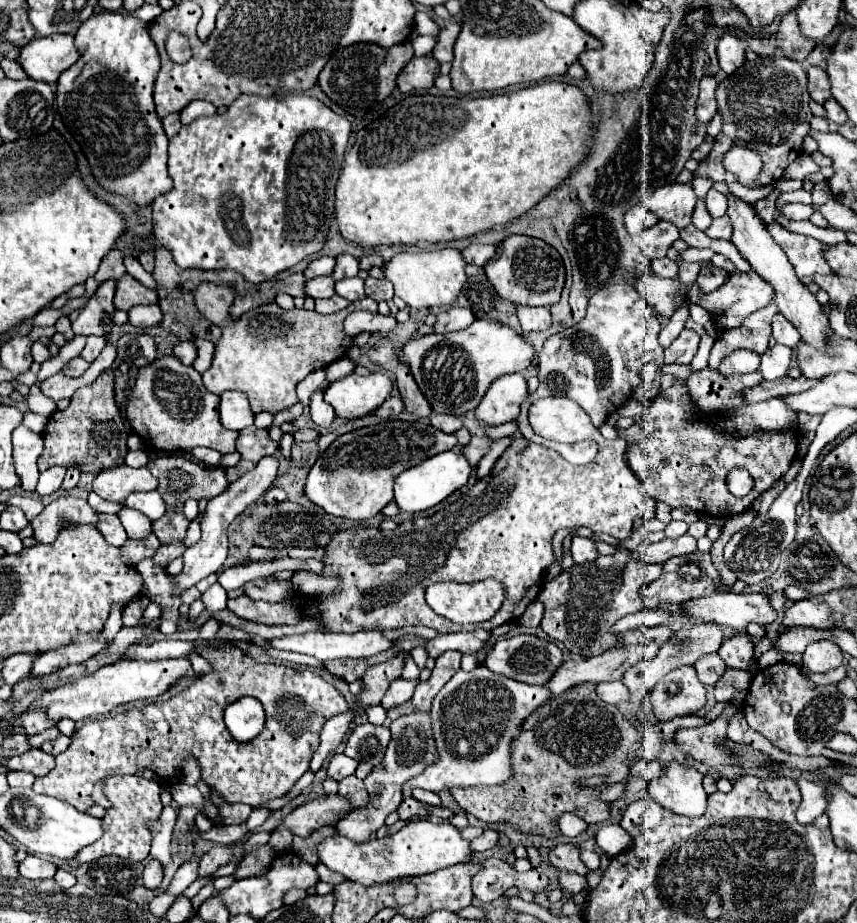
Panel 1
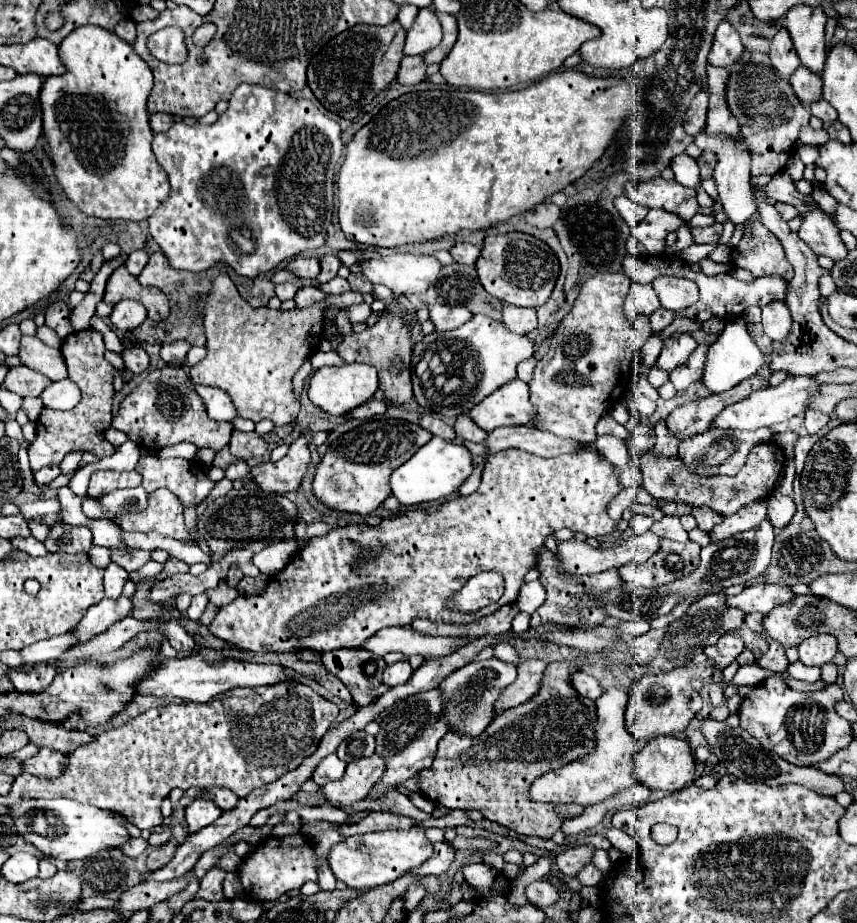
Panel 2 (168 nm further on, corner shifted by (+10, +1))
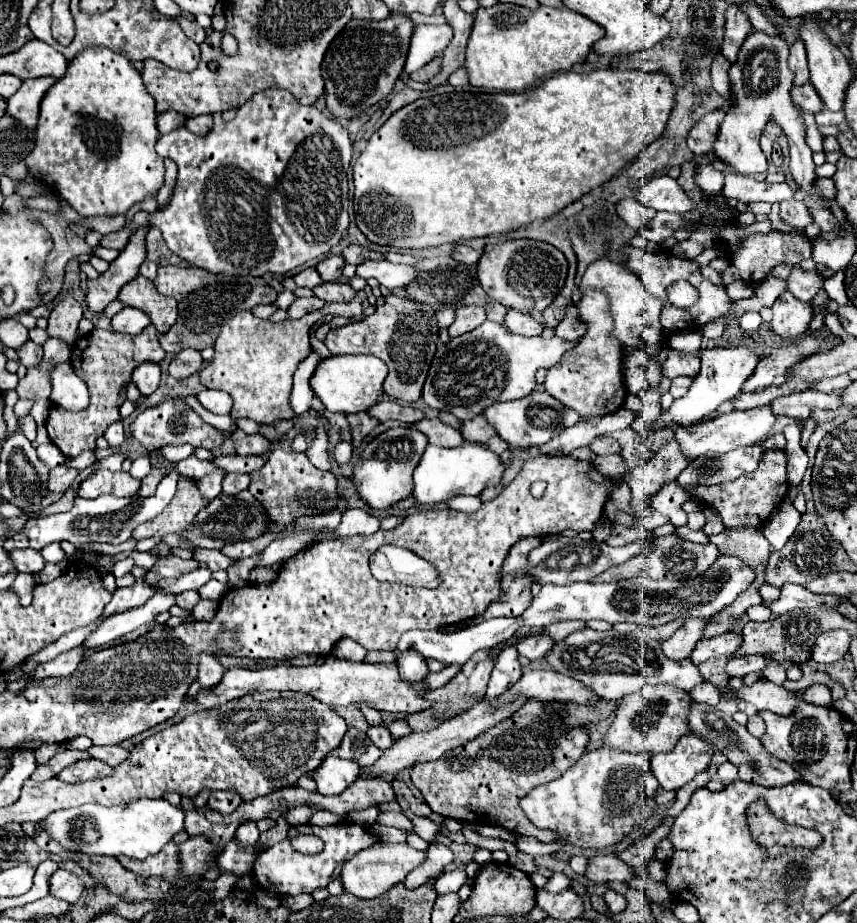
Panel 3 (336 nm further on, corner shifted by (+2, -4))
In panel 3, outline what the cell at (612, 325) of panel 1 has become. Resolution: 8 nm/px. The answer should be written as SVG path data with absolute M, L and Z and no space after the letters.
M586 291L578 303L578 315L588 325L586 335L580 339L578 347L564 353L562 361L548 369L544 387L566 407L580 413L582 421L592 417L602 417L606 413L614 413L624 403L626 387L622 389L622 345L614 339L612 333L612 317L608 313L608 297L598 291Z

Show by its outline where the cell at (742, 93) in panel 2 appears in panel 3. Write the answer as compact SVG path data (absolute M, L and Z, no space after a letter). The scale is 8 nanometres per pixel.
M770 123L770 125L764 129L762 137L760 137L760 146L762 151L766 153L767 159L770 161L772 153L778 151L778 147L788 147L784 131L782 131L778 125Z

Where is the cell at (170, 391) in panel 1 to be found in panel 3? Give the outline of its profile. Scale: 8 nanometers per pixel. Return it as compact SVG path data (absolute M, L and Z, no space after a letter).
M168 397L164 403L152 407L152 409L146 409L142 411L136 421L130 425L130 433L136 437L136 441L140 445L144 445L148 451L154 451L154 449L162 449L164 445L182 445L182 443L188 443L192 447L204 447L204 449L214 449L218 447L224 437L222 433L204 423L202 417L198 413L194 413L194 409L190 409L184 401L180 399L174 399L174 397Z

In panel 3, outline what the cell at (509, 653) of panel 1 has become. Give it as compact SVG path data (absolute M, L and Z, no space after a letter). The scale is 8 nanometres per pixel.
M546 633L528 635L528 637L524 637L524 639L520 639L520 641L516 643L518 653L520 653L522 657L528 657L530 661L544 657L544 655L552 649L552 645L554 645L554 639L552 639L550 635L546 635Z

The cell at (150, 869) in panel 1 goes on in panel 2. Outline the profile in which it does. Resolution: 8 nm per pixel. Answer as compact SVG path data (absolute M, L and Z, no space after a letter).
M170 840L170 842L166 842L164 846L160 846L158 850L150 852L150 854L148 854L148 858L146 858L148 872L156 872L156 870L160 870L162 866L166 866L166 864L172 860L172 856L174 856L176 846L178 846L178 844L176 844L176 840Z

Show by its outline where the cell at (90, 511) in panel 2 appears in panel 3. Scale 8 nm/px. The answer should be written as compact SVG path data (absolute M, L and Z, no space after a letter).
M180 475L176 495L168 503L168 507L156 519L136 527L132 538L139 541L152 537L156 533L182 533L184 529L188 529L196 513L206 505L208 505L208 499L202 497L202 493L196 487L196 481Z

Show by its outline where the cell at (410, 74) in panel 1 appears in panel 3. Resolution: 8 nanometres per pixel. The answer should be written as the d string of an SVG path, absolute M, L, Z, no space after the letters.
M436 57L434 61L430 61L430 63L428 63L428 65L424 65L422 69L414 71L414 73L410 75L410 79L426 83L426 81L430 81L430 79L432 79L436 73L440 73L440 57Z

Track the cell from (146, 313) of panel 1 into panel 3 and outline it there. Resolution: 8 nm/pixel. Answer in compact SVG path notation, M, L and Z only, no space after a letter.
M124 307L118 315L112 317L112 329L118 333L136 335L148 325L150 325L150 317L144 311L134 309L134 307Z

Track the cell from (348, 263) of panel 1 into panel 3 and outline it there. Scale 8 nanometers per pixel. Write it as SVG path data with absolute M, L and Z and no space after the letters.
M330 255L326 259L322 259L318 265L316 265L316 271L320 273L322 281L336 281L342 273L342 267L344 267L344 259L340 255Z

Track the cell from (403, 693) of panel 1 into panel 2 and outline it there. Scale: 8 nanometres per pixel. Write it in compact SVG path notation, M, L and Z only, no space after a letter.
M396 662L392 666L386 666L384 674L382 674L382 684L386 686L400 686L400 684L406 684L412 676L412 668L408 662Z

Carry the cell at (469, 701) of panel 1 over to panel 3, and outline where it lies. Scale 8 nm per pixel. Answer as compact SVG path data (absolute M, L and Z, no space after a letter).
M510 645L510 647L502 649L502 653L498 655L486 695L496 697L496 695L504 693L508 689L508 685L512 685L512 683L516 683L516 679L520 679L520 675L522 675L520 655L516 651L516 645Z

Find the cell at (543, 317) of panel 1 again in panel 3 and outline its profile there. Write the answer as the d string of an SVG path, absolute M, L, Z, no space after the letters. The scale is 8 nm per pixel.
M508 309L506 317L504 317L504 327L508 327L512 333L526 335L526 337L542 335L542 325L532 315L520 313L520 311L514 311L514 309Z

